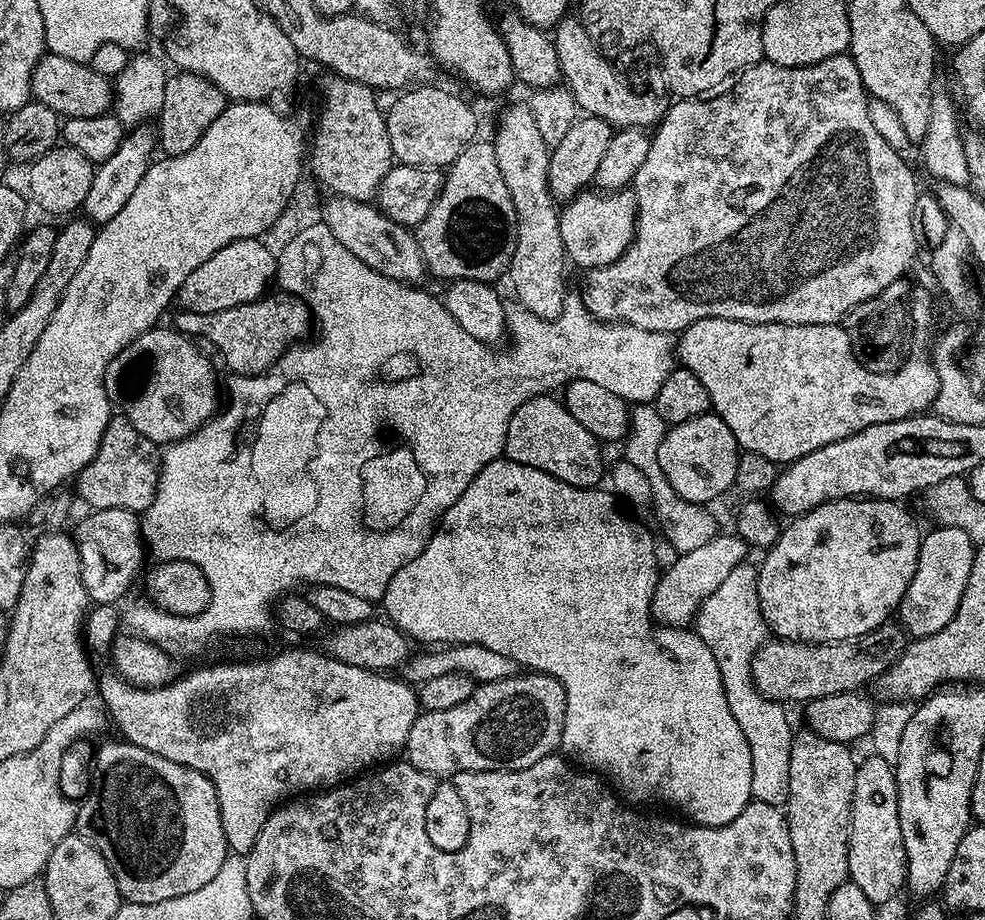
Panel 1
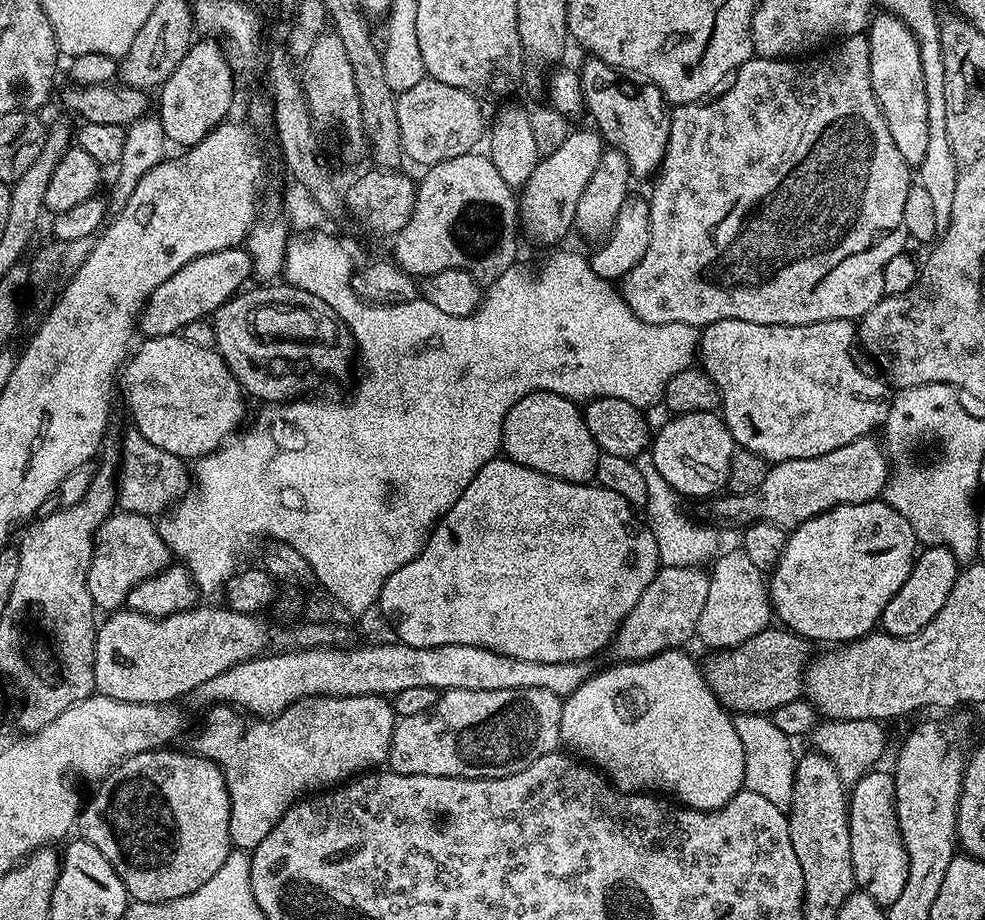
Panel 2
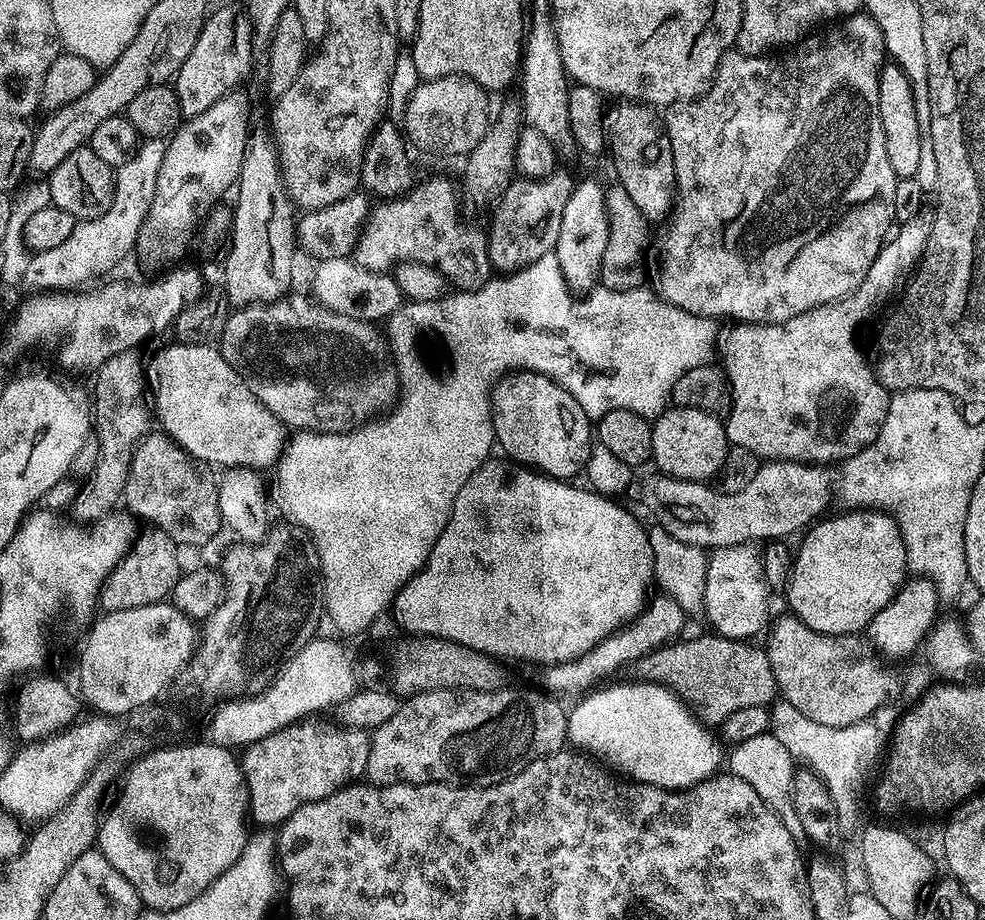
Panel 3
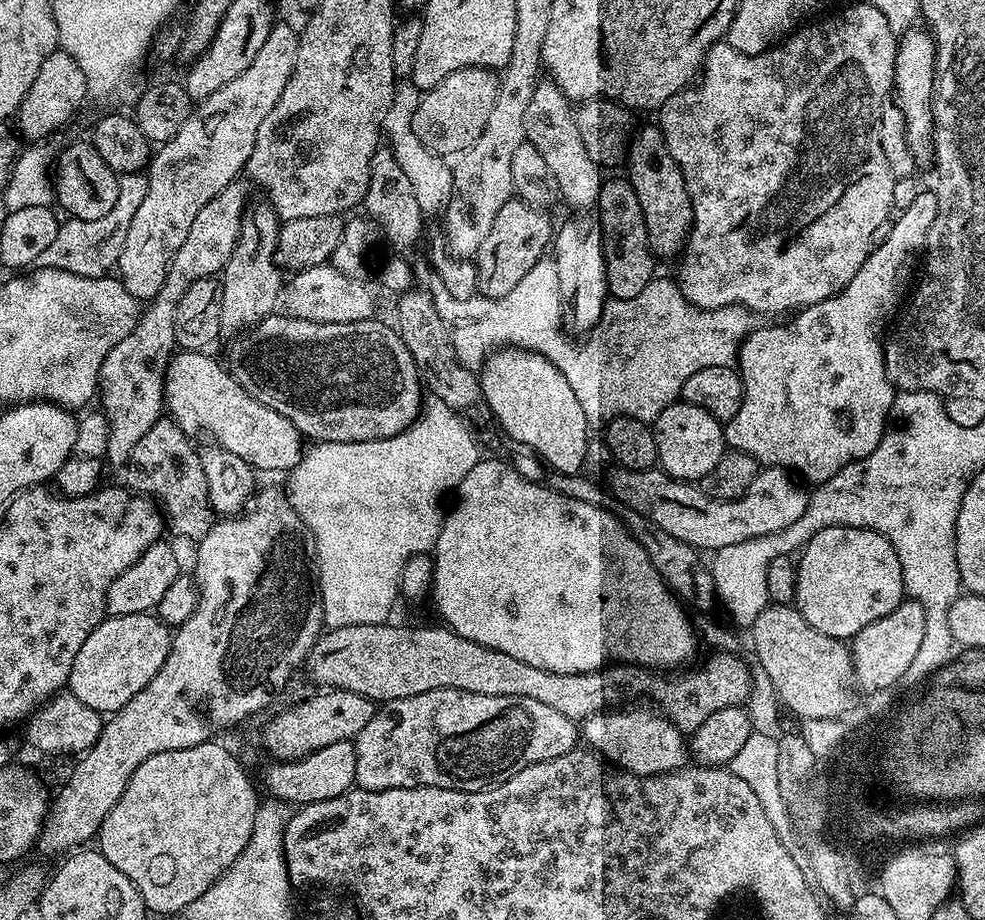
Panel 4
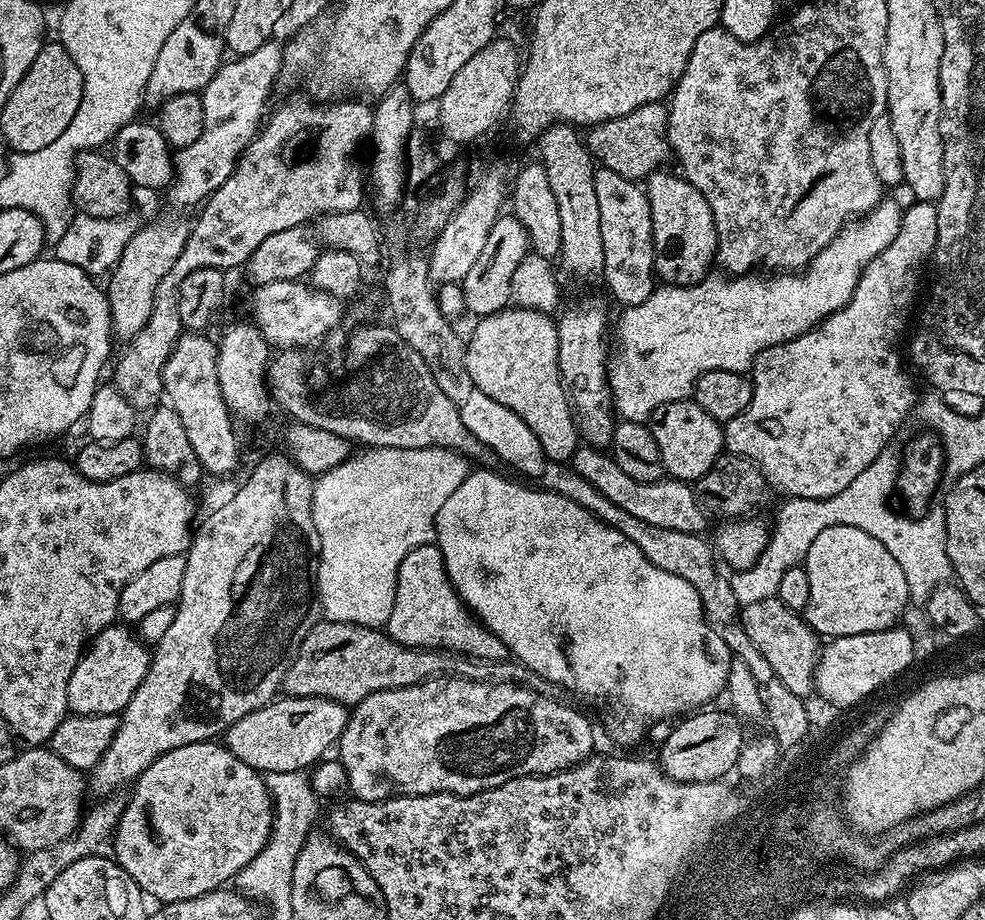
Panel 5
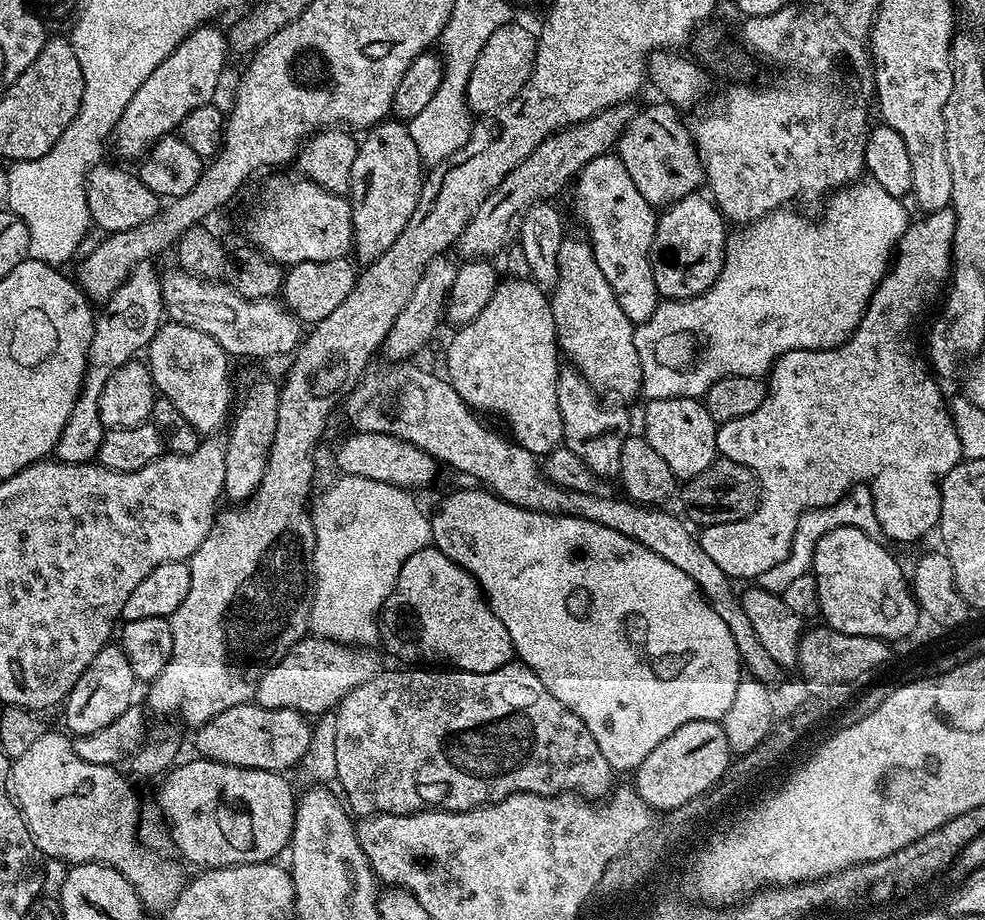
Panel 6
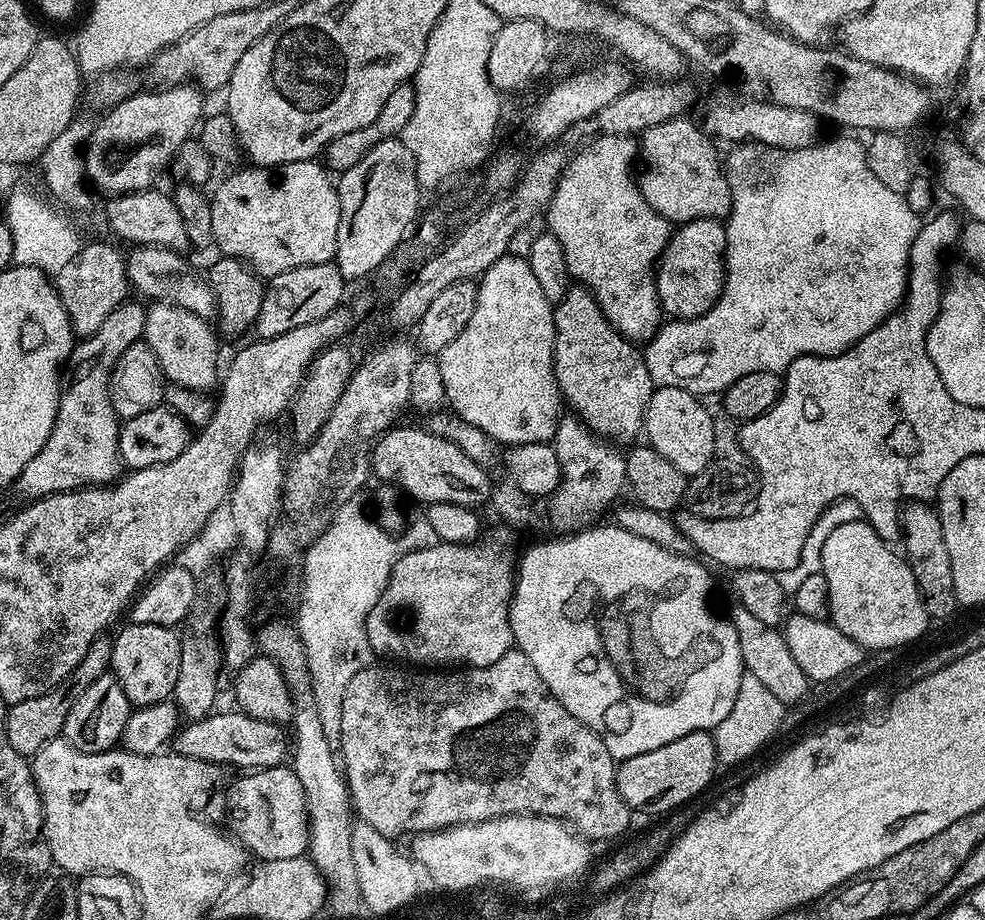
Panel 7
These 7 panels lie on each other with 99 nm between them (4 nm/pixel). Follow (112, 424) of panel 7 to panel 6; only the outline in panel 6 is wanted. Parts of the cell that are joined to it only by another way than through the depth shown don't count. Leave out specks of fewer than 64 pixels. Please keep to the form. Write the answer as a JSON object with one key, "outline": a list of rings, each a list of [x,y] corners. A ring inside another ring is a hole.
{"outline":[[[148,262],[137,264],[114,290],[112,297],[103,301],[101,308],[104,309],[101,312],[99,309],[88,351],[88,364],[84,371],[84,385],[80,388],[80,396],[62,430],[60,441],[56,444],[55,459],[64,464],[86,464],[99,457],[100,443],[106,431],[98,414],[98,398],[102,398],[102,386],[106,386],[106,378],[110,378],[110,374],[114,374],[118,366],[139,353],[136,352],[139,348],[140,351],[147,349],[165,319],[160,279],[152,266]]]}

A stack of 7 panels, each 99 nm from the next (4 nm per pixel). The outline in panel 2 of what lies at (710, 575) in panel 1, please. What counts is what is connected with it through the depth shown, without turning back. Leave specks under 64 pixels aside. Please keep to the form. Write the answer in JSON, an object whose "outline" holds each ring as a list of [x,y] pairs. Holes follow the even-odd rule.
{"outline":[[[700,566],[661,567],[612,638],[610,652],[617,656],[617,661],[645,660],[671,648],[683,649],[684,643],[696,636],[706,598],[714,592],[713,581],[708,581],[704,570]]]}

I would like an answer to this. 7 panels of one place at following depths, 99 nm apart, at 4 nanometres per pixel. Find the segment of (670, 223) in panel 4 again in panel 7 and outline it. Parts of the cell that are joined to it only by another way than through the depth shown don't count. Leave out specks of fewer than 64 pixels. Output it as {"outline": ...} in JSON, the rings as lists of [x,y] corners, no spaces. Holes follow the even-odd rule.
{"outline":[[[691,220],[673,231],[656,266],[656,293],[665,317],[698,318],[720,300],[724,289],[725,246],[724,224],[719,220]]]}

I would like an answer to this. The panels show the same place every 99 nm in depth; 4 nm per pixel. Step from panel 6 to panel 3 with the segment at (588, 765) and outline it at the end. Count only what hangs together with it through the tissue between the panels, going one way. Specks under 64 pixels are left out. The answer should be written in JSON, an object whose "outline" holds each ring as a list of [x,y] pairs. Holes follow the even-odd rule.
{"outline":[[[507,686],[498,687],[492,692],[436,688],[433,692],[418,692],[414,696],[407,697],[394,714],[394,718],[382,722],[382,726],[371,729],[367,779],[374,784],[455,784],[457,786],[483,786],[508,780],[526,766],[530,766],[530,762],[549,756],[551,752],[561,751],[565,747],[568,738],[568,712],[560,705],[563,703],[559,699],[543,691],[540,692],[535,692],[532,688],[507,688]]]}

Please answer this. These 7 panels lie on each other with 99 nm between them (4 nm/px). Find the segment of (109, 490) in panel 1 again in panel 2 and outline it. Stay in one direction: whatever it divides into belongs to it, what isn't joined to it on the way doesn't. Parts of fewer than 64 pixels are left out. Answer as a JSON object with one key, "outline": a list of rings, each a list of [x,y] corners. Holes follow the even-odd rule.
{"outline":[[[129,430],[124,436],[124,444],[119,445],[118,504],[125,512],[137,512],[149,518],[156,518],[159,512],[167,513],[181,500],[190,487],[190,468],[180,457],[154,446],[142,438],[142,434]]]}

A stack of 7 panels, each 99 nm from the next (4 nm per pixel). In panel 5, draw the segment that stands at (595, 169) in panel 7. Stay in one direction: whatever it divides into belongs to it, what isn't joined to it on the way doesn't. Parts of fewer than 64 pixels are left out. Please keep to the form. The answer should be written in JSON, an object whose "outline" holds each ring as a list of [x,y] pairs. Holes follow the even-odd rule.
{"outline":[[[609,168],[597,171],[594,190],[598,193],[598,214],[602,218],[603,283],[608,283],[613,298],[620,306],[639,306],[646,302],[646,298],[650,298],[654,287],[654,250],[648,193],[637,181],[622,178],[622,174],[614,174],[614,170]]]}

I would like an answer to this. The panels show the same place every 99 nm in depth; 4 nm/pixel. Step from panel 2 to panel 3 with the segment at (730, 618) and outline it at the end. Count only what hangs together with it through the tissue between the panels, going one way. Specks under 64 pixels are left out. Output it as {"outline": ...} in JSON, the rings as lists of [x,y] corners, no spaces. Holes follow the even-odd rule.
{"outline":[[[751,543],[726,546],[719,549],[718,556],[720,556],[720,596],[708,594],[705,597],[703,619],[706,618],[712,623],[711,631],[717,636],[725,636],[731,640],[756,638],[760,631],[761,633],[765,631],[769,623],[768,595],[770,595],[769,586],[762,574],[762,562],[757,545]]]}

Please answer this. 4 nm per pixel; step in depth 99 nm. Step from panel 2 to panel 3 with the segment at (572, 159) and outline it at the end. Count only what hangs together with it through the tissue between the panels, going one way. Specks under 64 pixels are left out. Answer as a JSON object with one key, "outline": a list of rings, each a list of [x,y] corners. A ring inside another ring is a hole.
{"outline":[[[557,170],[540,180],[516,178],[499,193],[500,205],[492,216],[492,228],[487,229],[488,253],[493,269],[507,274],[528,264],[536,264],[538,258],[549,255],[558,242],[558,230],[562,230],[562,214],[574,187],[574,179],[568,172]]]}

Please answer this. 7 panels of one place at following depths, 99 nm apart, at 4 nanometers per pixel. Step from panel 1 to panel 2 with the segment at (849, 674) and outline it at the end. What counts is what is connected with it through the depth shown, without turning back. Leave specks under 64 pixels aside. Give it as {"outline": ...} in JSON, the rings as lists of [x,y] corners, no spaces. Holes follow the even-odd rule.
{"outline":[[[769,626],[754,634],[754,638],[746,638],[737,648],[713,651],[709,655],[712,657],[703,661],[704,677],[712,693],[733,713],[771,714],[778,706],[801,699],[804,669],[810,663],[808,648],[809,641],[803,636],[783,626]]]}

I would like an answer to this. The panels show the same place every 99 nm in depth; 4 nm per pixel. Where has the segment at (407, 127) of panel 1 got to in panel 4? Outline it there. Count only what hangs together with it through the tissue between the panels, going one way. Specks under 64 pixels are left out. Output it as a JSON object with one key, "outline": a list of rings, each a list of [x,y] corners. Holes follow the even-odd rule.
{"outline":[[[463,68],[442,78],[438,86],[421,95],[418,110],[412,119],[412,132],[438,156],[448,158],[451,152],[465,152],[478,134],[486,130],[490,109],[494,107],[497,83],[497,73],[486,68]]]}

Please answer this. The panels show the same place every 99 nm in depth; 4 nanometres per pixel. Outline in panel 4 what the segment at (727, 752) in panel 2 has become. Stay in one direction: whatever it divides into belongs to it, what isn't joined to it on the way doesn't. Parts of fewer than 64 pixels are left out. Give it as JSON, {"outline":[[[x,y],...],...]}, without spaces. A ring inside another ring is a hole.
{"outline":[[[632,706],[627,710],[609,710],[599,712],[597,716],[583,721],[582,736],[588,739],[587,747],[595,750],[605,760],[611,762],[615,767],[632,772],[635,776],[663,776],[666,772],[674,772],[685,767],[690,752],[686,747],[685,733],[681,732],[676,725],[668,721],[667,716],[659,711],[643,712],[640,706]]]}

